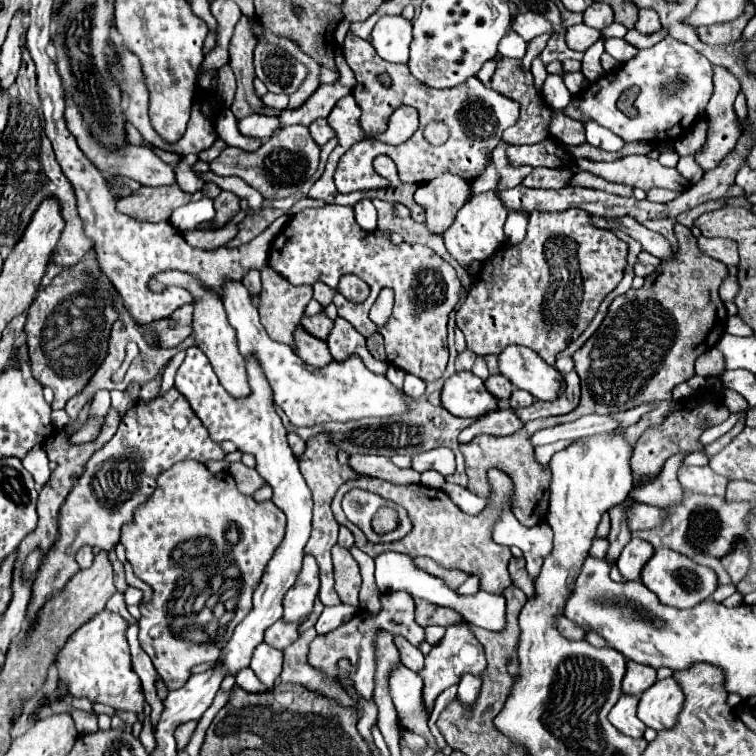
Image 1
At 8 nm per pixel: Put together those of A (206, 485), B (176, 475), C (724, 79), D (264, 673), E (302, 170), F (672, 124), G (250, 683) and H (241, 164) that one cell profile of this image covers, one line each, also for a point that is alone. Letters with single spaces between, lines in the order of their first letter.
A B
C
D
E H
F
G

